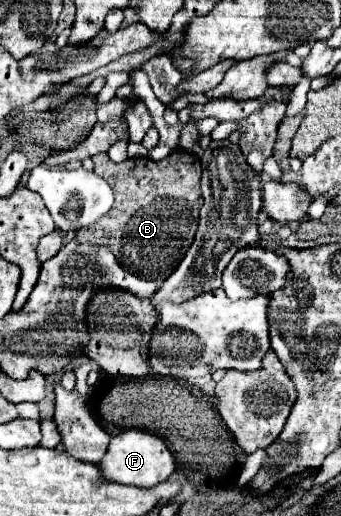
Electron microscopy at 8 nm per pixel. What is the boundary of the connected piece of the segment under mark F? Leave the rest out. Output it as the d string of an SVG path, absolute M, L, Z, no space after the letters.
M123 430L111 438L109 450L99 462L101 474L111 482L133 484L133 486L155 486L165 482L175 472L175 456L157 434L143 430Z

